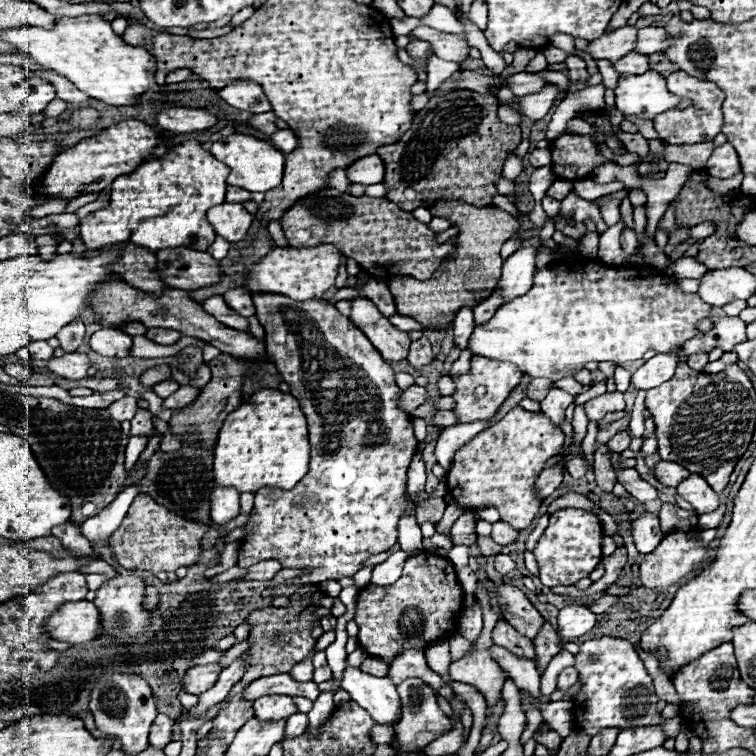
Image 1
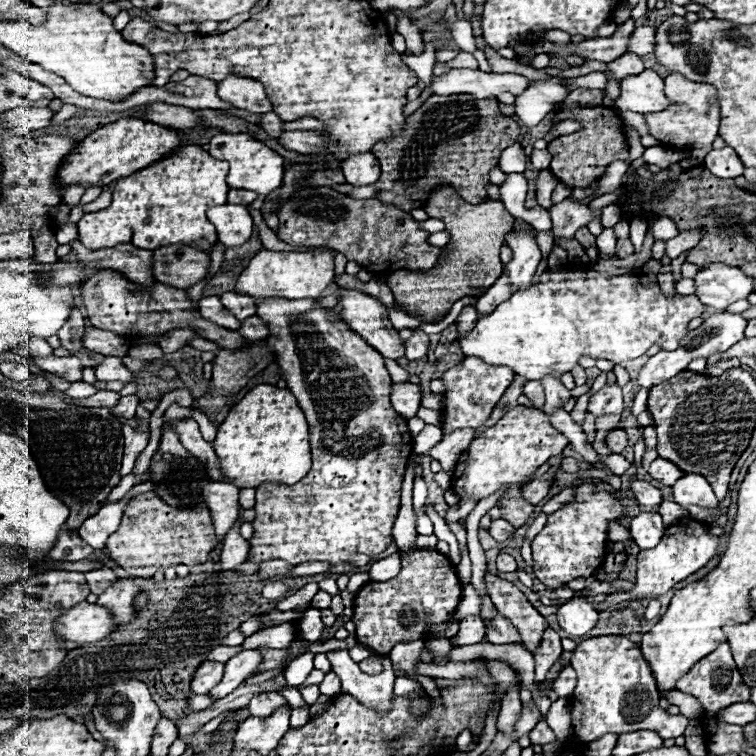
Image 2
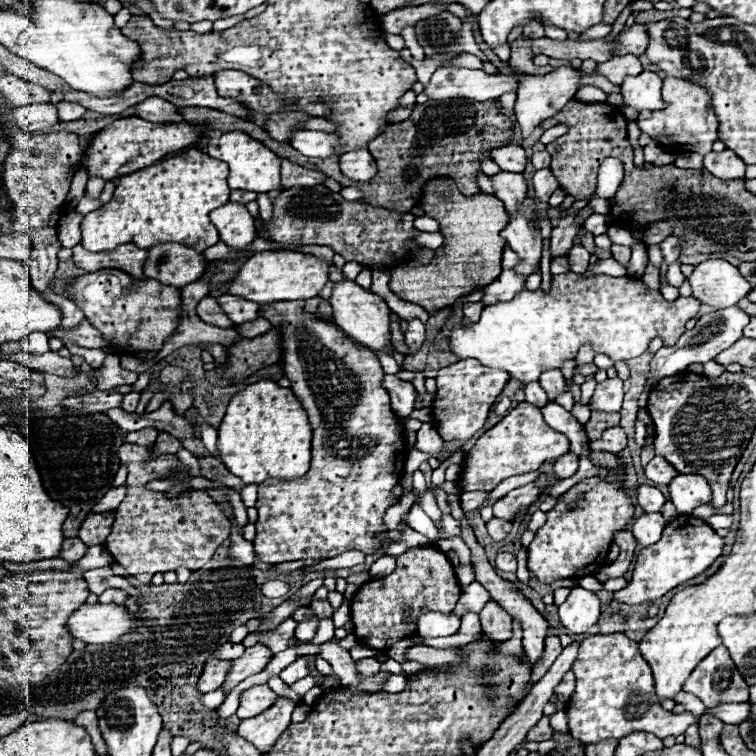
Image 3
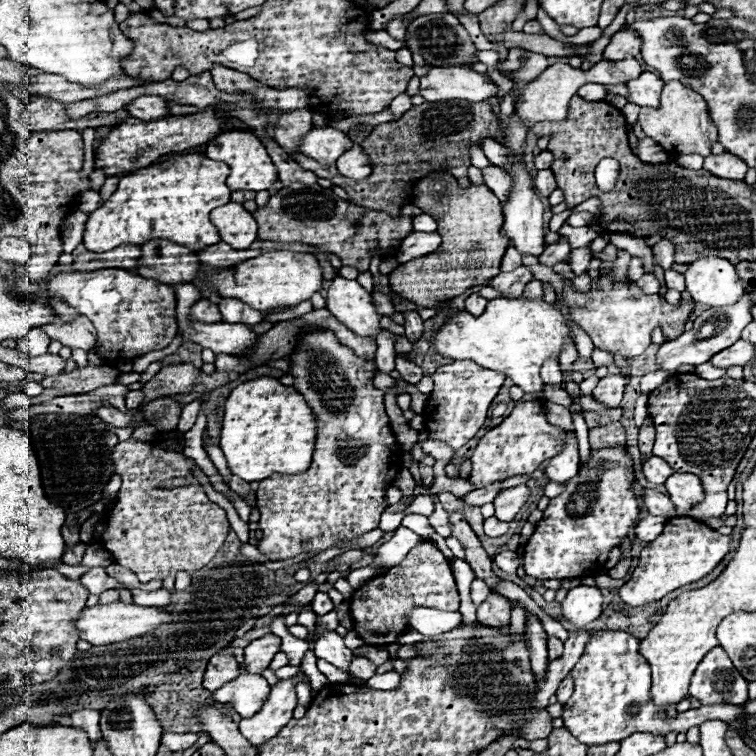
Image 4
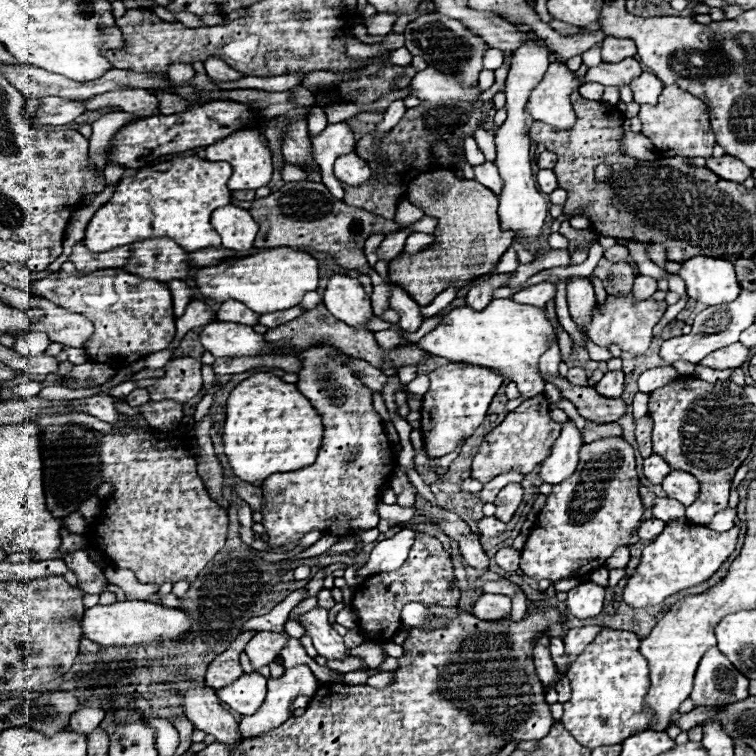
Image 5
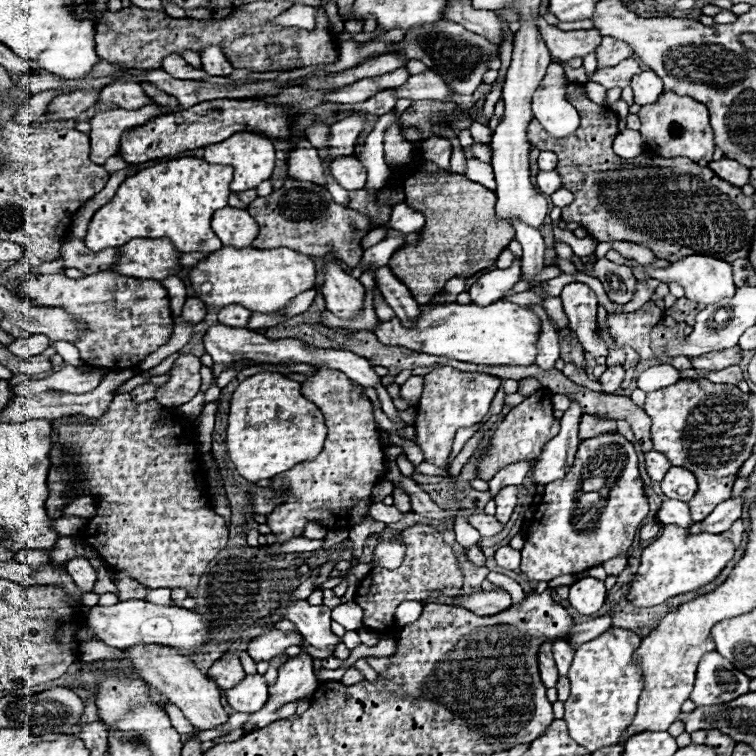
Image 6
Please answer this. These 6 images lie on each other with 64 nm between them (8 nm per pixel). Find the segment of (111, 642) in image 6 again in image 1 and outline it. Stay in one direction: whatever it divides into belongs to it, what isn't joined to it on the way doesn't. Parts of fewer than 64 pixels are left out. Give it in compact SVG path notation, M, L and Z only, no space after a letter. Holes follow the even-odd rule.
M88 600L62 604L54 616L46 622L46 634L52 640L68 642L68 644L82 644L90 642L98 636L100 630L100 614L96 606Z

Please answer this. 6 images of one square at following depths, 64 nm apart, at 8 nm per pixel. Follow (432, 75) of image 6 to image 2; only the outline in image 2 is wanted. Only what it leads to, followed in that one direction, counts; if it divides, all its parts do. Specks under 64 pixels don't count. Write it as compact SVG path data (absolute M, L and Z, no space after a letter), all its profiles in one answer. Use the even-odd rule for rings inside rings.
M454 68L434 82L434 94L472 94L476 98L490 98L502 92L512 92L514 96L520 96L520 92L530 86L530 82L532 80L520 74L494 74L472 68Z

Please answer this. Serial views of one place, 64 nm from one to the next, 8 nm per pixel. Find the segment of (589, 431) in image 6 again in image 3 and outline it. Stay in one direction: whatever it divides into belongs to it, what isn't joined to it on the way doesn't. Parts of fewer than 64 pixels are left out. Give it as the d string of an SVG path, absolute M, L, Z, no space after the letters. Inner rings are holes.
M620 426L608 428L608 430L604 430L604 434L602 434L600 440L590 442L590 448L596 450L596 452L602 450L602 452L614 452L614 454L618 454L618 452L622 452L626 448L626 434L624 434L624 430Z

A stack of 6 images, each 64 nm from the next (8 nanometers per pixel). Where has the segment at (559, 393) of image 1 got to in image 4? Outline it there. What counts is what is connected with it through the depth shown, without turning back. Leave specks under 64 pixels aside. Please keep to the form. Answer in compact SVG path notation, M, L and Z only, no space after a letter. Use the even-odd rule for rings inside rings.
M546 360L542 366L542 380L546 386L562 388L562 372L556 360Z

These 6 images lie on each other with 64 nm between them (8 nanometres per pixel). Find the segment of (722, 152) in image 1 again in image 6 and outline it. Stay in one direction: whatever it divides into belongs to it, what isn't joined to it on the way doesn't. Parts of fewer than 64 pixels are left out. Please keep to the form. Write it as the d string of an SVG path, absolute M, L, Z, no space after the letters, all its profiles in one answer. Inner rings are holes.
M722 158L722 160L712 160L708 164L716 176L720 176L722 180L742 188L746 182L748 182L748 174L750 174L750 168L738 164L736 160L730 160L730 158Z

